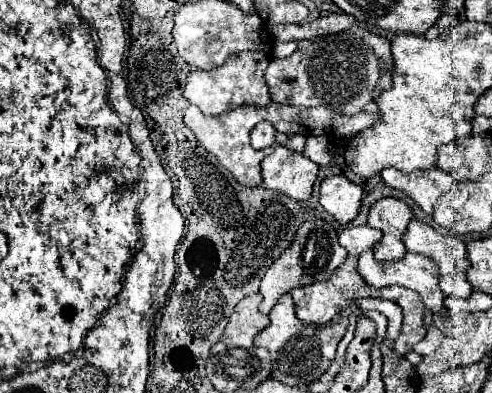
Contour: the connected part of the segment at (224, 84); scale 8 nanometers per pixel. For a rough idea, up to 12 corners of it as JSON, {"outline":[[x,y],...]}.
{"outline":[[264,53],[196,69],[184,97],[204,115],[270,103]]}

